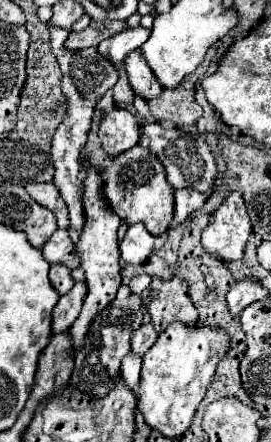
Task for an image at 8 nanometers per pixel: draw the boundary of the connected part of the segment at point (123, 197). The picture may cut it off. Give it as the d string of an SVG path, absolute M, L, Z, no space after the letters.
M136 145L126 153L112 159L112 165L102 169L102 177L106 177L106 201L110 201L110 209L120 213L120 219L128 225L136 225L142 221L154 237L168 231L168 225L174 217L174 189L166 181L166 171L156 161L154 153Z

